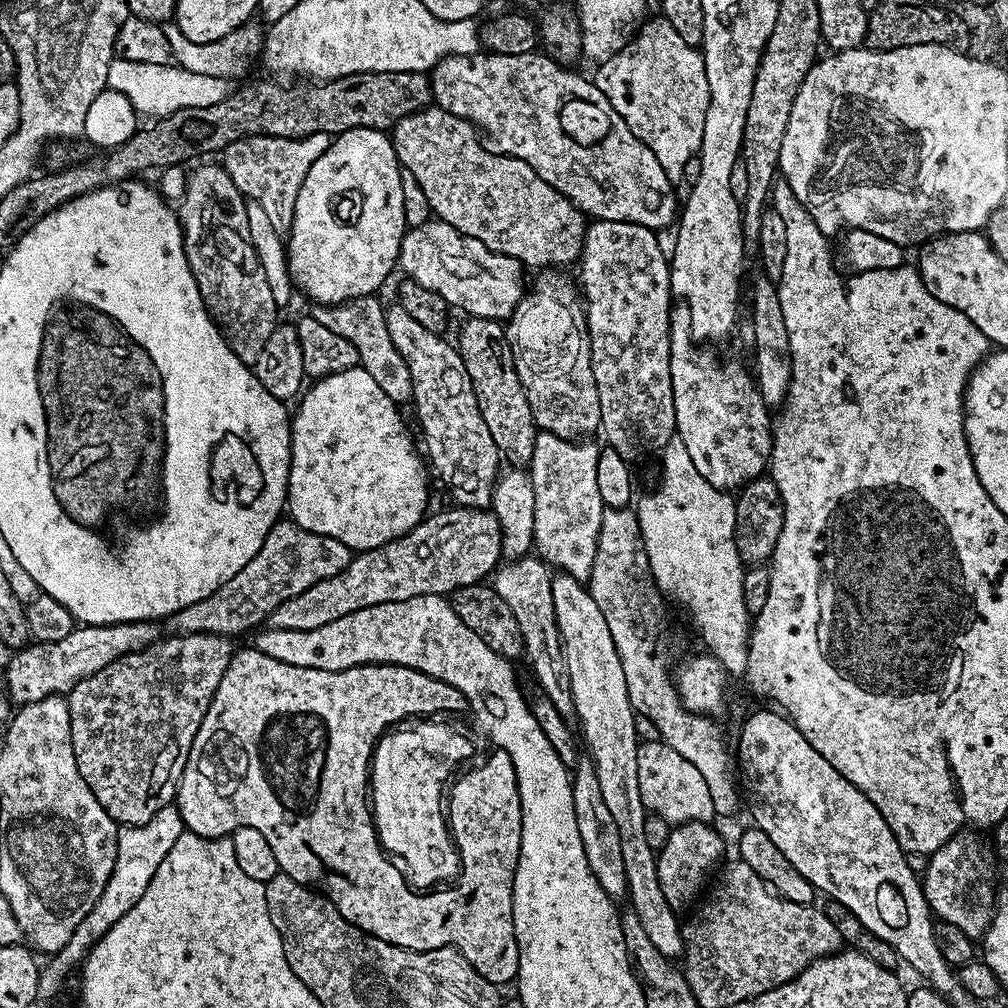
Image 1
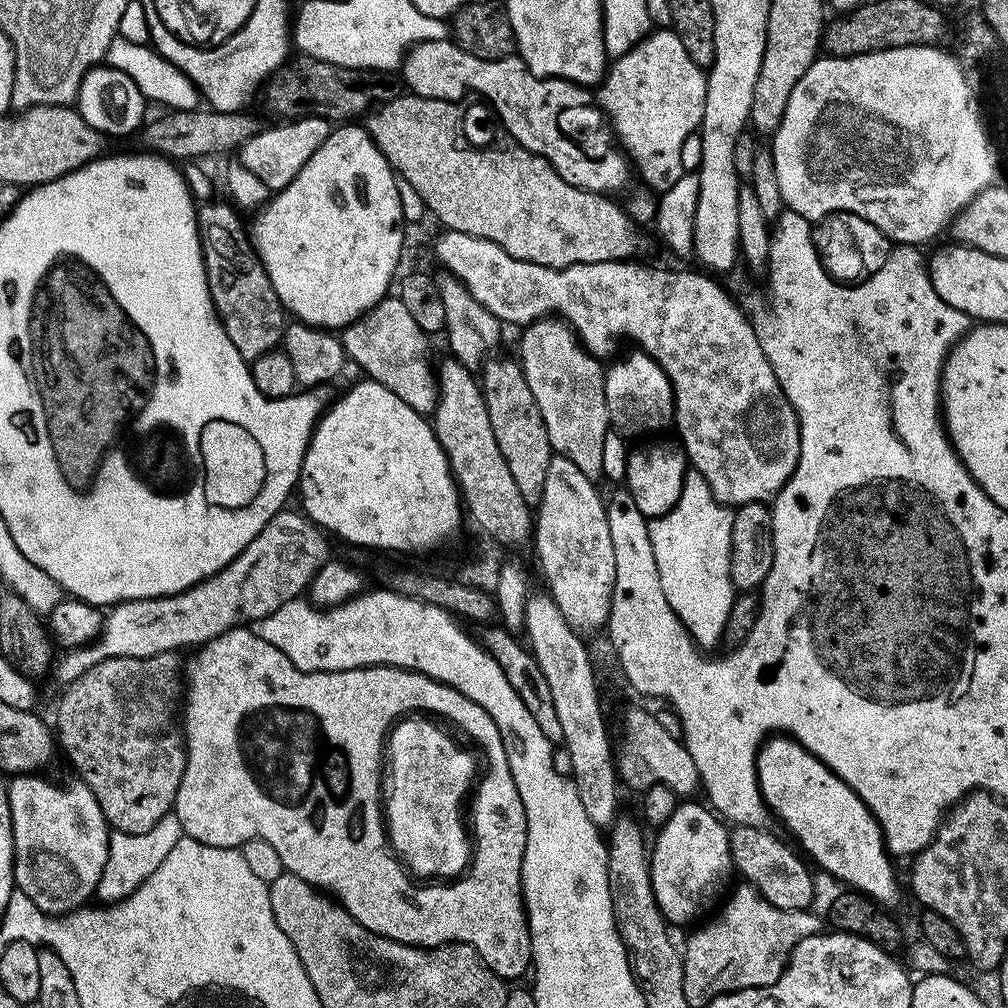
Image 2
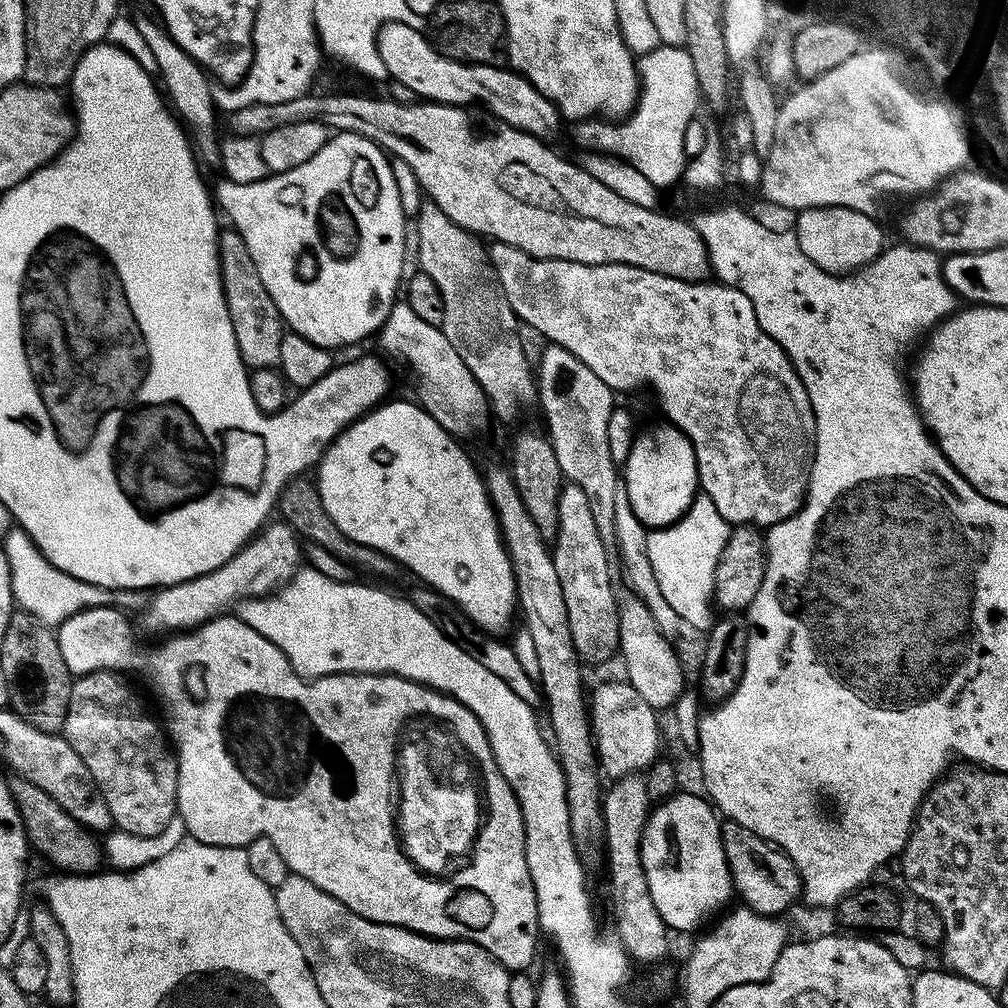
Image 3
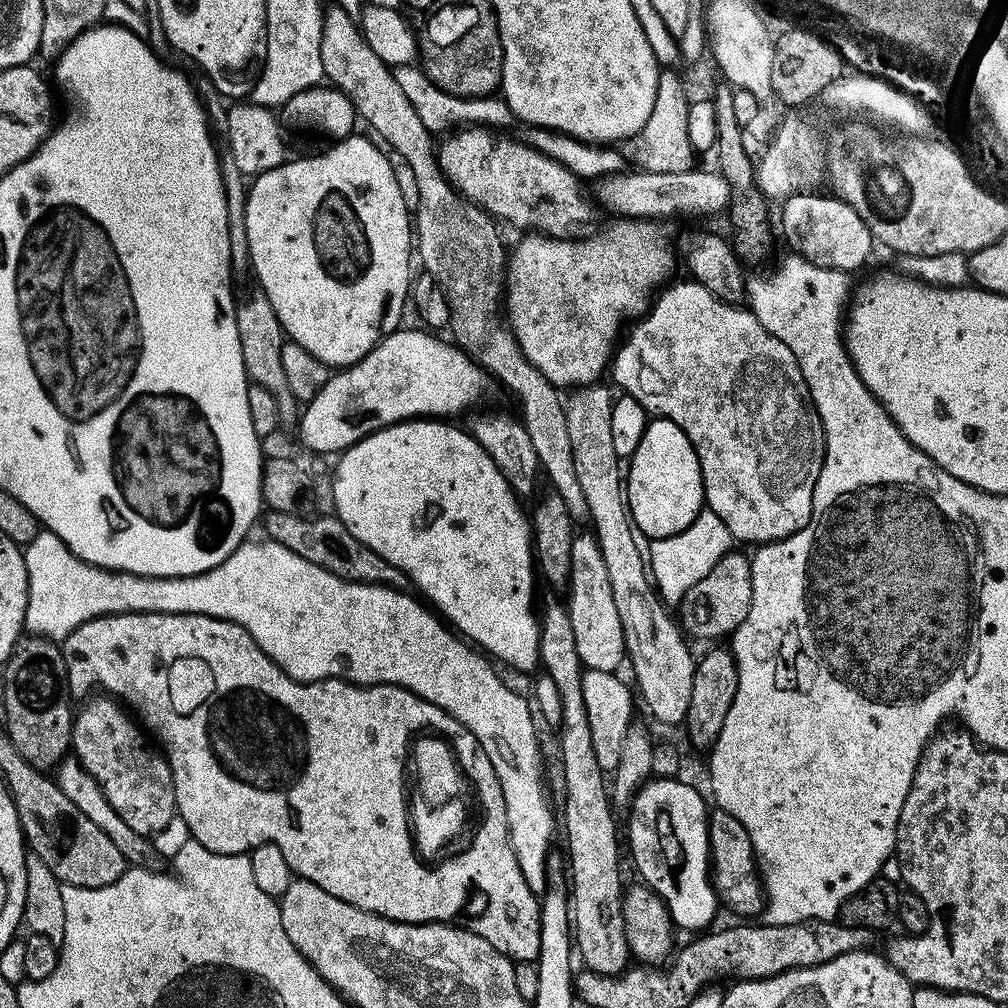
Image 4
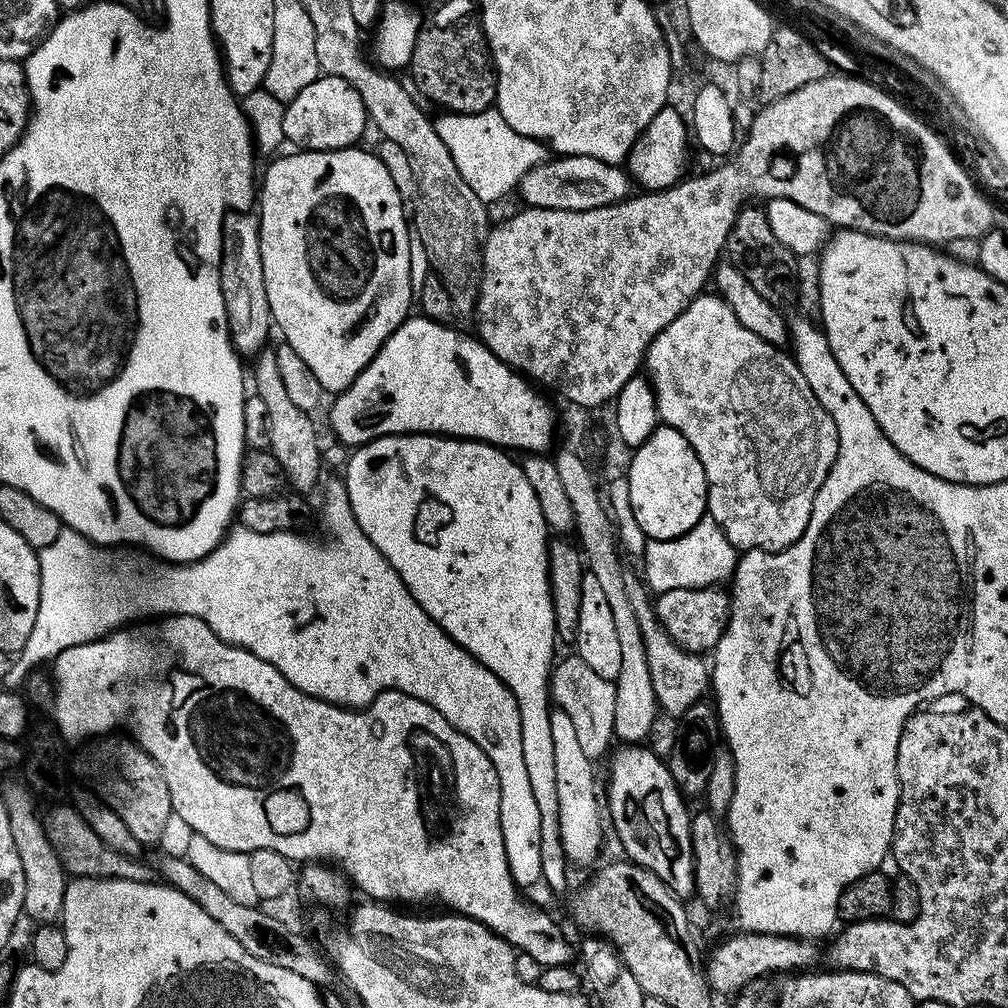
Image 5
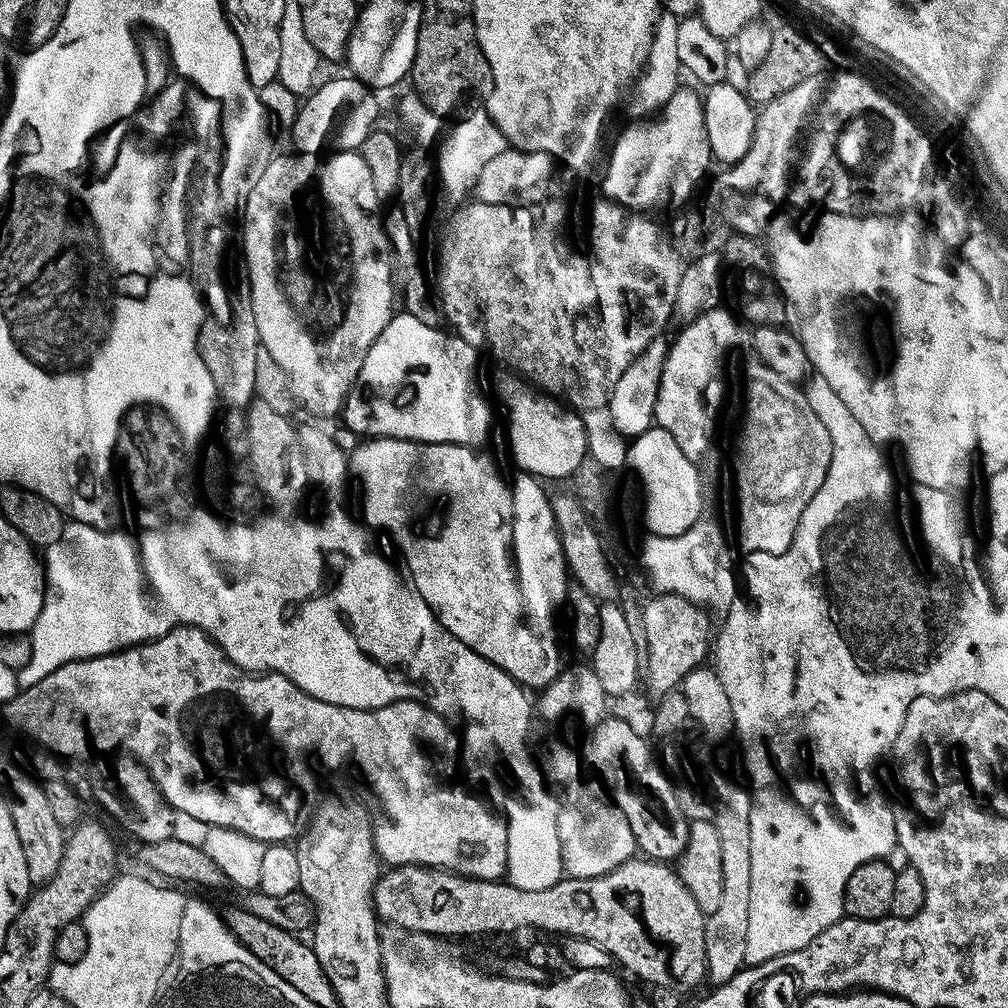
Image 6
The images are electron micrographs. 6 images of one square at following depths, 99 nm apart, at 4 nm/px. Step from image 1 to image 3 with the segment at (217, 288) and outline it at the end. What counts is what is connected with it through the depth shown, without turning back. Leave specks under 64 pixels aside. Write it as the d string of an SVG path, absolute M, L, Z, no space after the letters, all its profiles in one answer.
M234 230L221 231L218 236L220 246L220 277L224 287L226 306L230 310L230 322L234 326L234 338L245 368L276 368L282 354L282 338L286 331L284 319L280 316L270 290L266 290L250 250L242 242L242 234Z

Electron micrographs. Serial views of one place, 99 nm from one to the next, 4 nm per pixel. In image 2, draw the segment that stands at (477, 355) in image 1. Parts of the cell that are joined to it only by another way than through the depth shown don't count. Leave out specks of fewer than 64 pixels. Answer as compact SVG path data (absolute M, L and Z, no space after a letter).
M489 359L483 365L484 373L479 373L478 376L486 410L490 414L490 426L494 430L494 442L498 442L498 450L502 450L506 466L510 466L510 475L513 476L522 498L526 498L530 506L536 506L542 498L542 486L546 486L546 470L550 470L554 455L552 443L534 402L534 394L530 394L523 367L515 359L496 359Z

